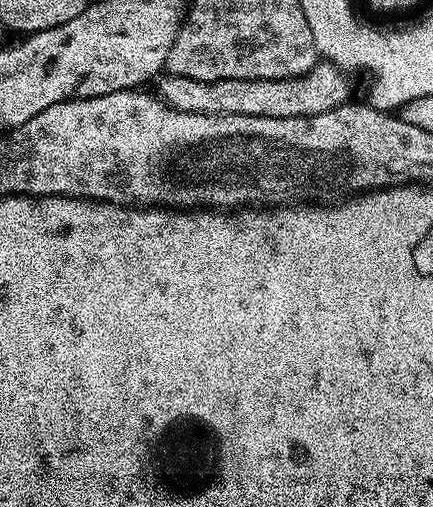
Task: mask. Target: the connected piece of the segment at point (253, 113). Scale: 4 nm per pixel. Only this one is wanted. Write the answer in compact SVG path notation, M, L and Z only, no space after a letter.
M317 62L305 75L296 79L274 81L194 81L164 77L159 80L159 98L168 106L186 113L207 115L245 115L246 117L310 117L326 113L349 102L348 83L333 63Z

